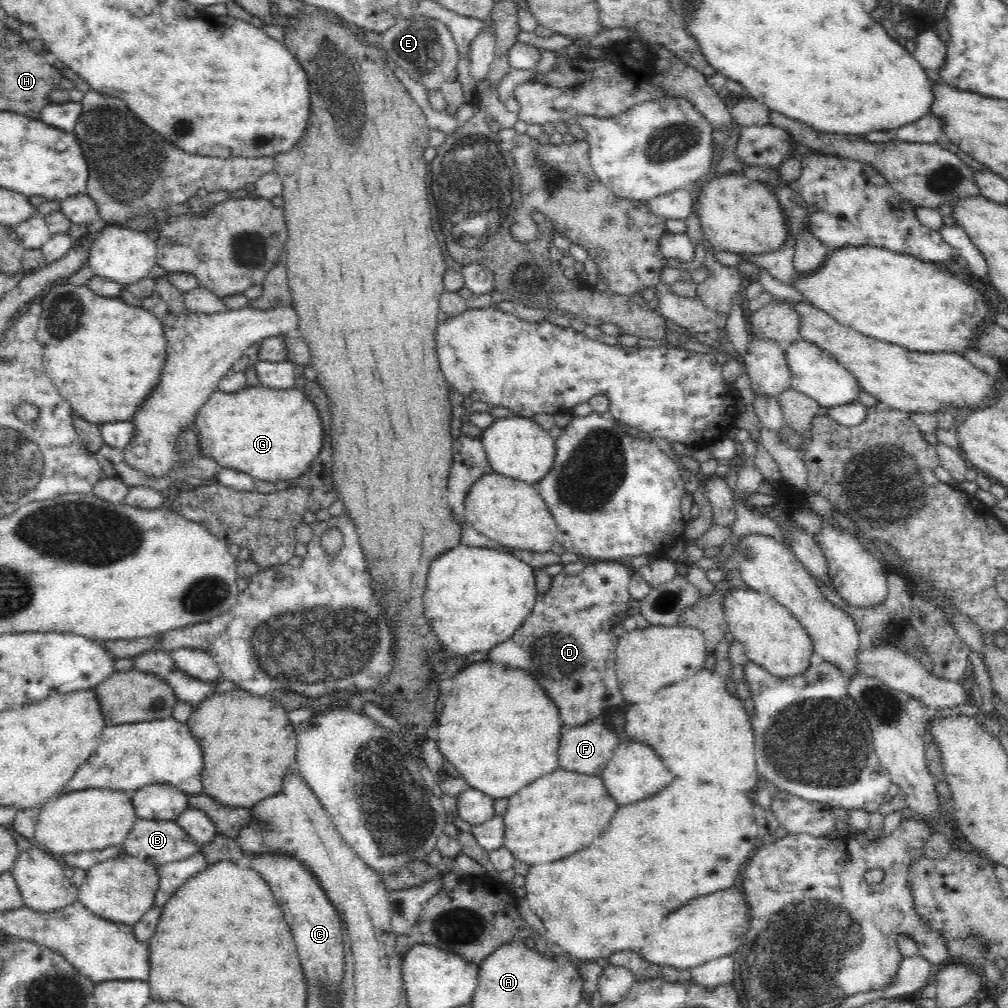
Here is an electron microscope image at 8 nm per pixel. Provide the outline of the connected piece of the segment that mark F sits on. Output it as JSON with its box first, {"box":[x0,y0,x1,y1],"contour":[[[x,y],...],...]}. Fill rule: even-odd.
{"box":[558,721,618,776],"contour":[[[595,721],[567,728],[563,726],[558,748],[559,768],[585,776],[601,776],[612,758],[618,737],[603,722]]]}

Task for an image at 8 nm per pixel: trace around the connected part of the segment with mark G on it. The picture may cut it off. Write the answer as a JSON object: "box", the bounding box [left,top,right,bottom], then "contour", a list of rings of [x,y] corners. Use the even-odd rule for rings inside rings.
{"box":[194,386,322,482],"contour":[[[247,386],[233,393],[216,390],[198,411],[194,431],[200,455],[213,458],[218,468],[232,468],[268,482],[300,477],[322,446],[318,411],[298,386],[288,390]]]}

